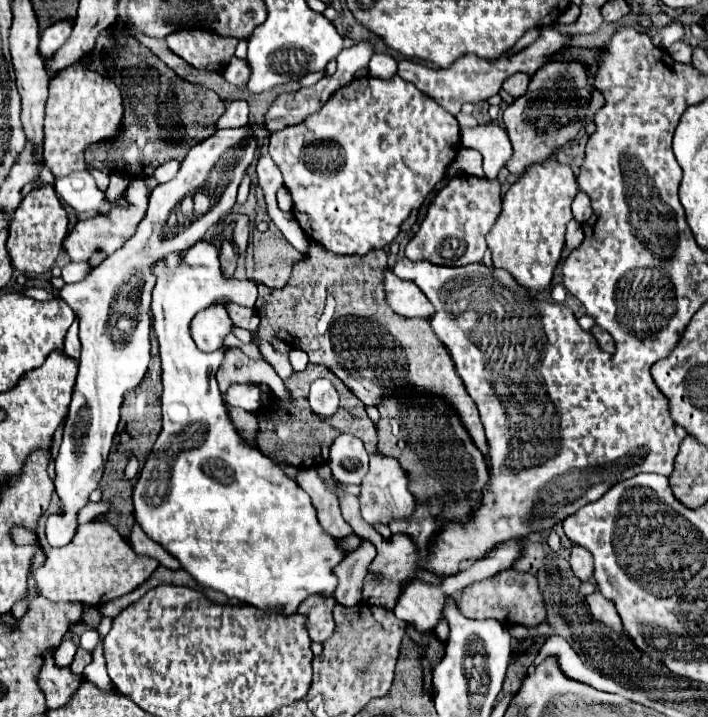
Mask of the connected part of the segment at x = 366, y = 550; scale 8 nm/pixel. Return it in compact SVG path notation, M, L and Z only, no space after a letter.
M363 542L355 552L347 554L335 568L333 574L337 578L337 588L333 596L343 606L355 606L361 602L363 580L369 570L369 564L375 560L377 550L371 542Z

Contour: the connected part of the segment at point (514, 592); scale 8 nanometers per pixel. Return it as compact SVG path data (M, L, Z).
M503 570L493 578L481 580L471 584L463 590L463 594L457 598L459 610L467 618L497 618L503 624L525 624L525 626L538 626L545 622L547 613L543 596L537 588L537 582L531 574L515 572L515 570Z

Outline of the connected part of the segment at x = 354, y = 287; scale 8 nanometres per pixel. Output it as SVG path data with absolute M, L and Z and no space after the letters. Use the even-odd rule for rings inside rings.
M311 240L307 254L295 262L293 268L309 268L309 272L301 282L295 282L295 276L291 276L283 288L257 284L259 296L255 312L261 318L257 338L265 342L277 338L291 348L301 348L309 354L309 362L327 366L367 406L377 408L395 388L417 388L421 394L439 396L455 410L489 466L489 444L479 412L475 402L467 396L447 350L435 340L425 318L403 318L385 302L381 282L383 268L387 268L385 250L367 256L339 256ZM329 304L333 316L321 330L319 320Z

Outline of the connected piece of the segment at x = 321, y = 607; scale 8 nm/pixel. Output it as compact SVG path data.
M309 596L303 604L299 604L297 612L307 616L307 630L309 638L313 642L325 642L333 636L335 632L335 622L333 622L333 608L335 608L335 598L333 596Z

